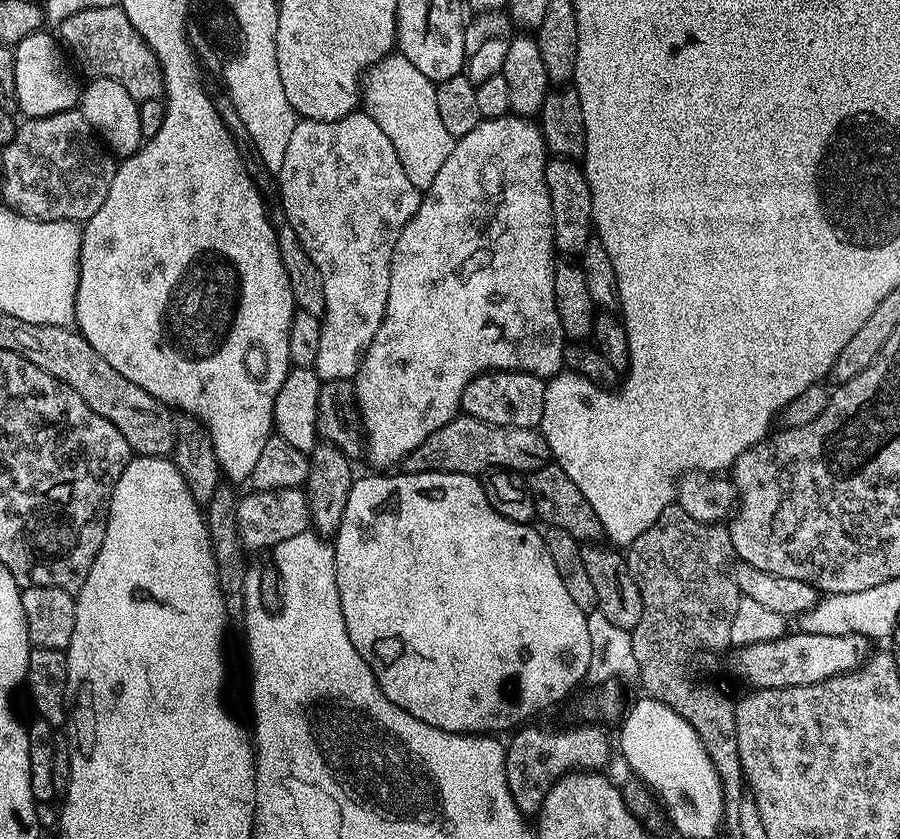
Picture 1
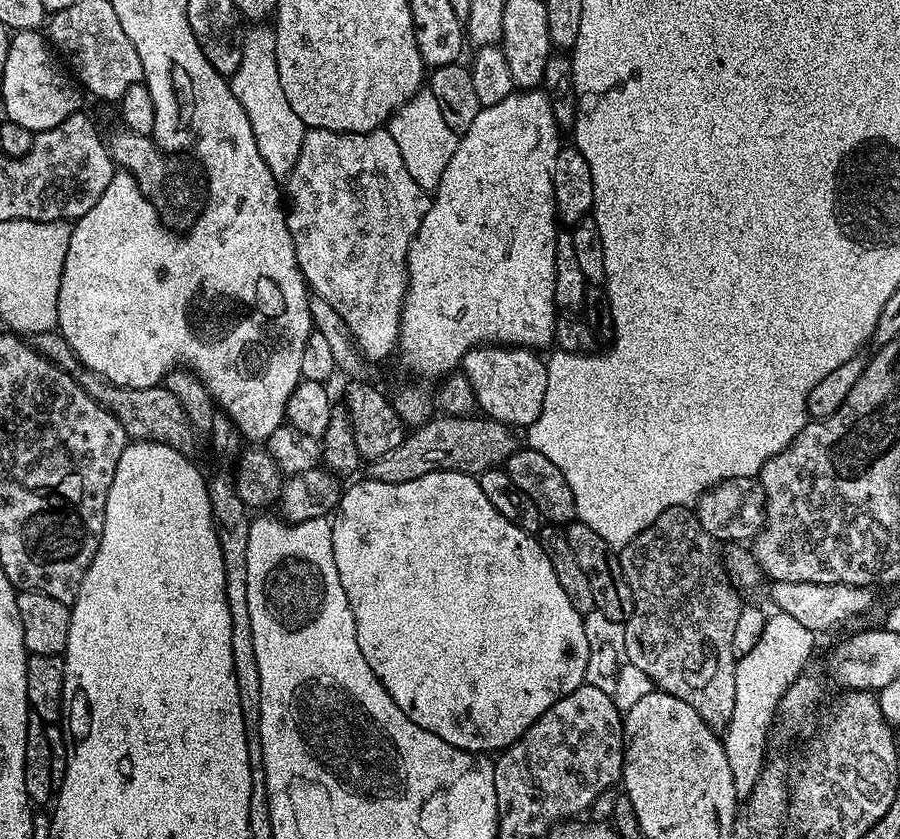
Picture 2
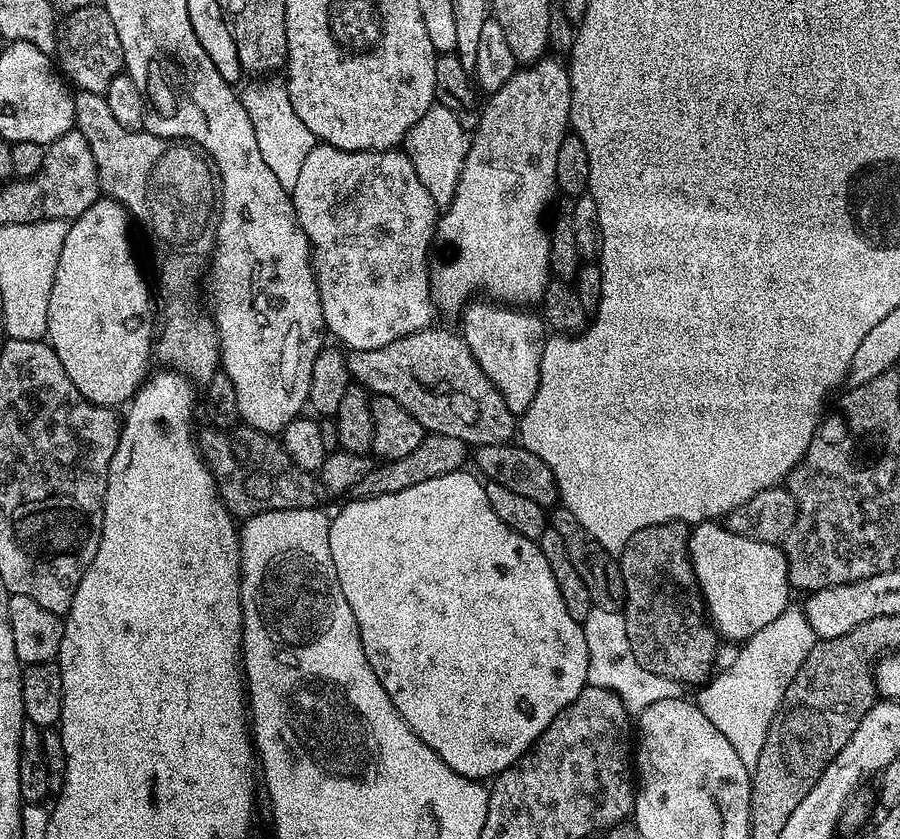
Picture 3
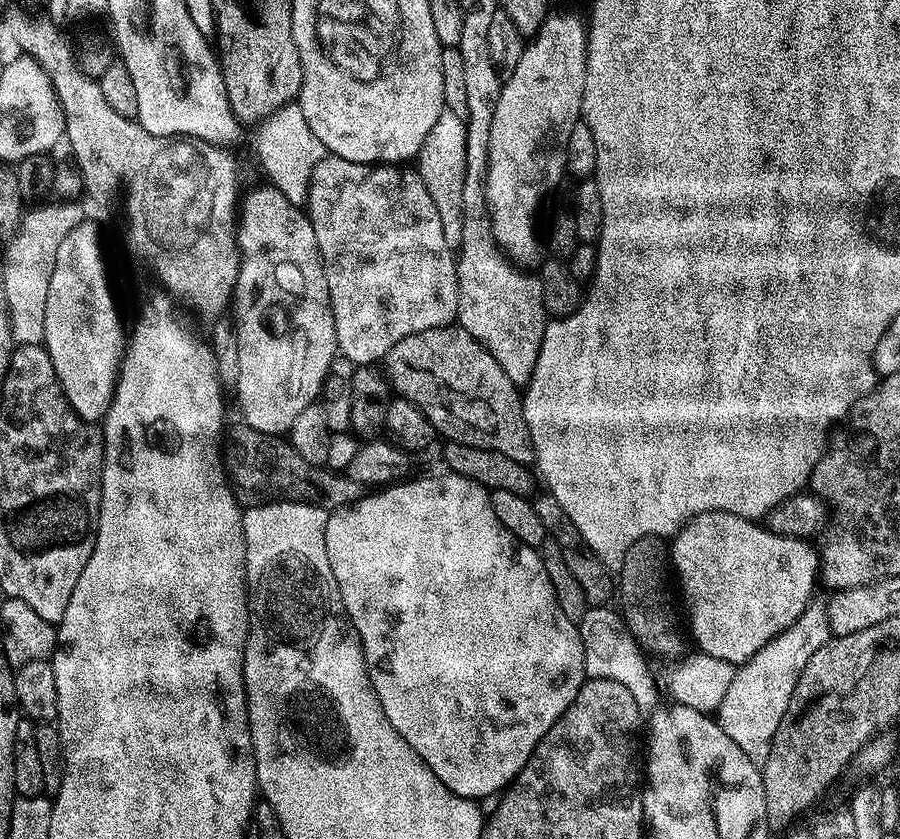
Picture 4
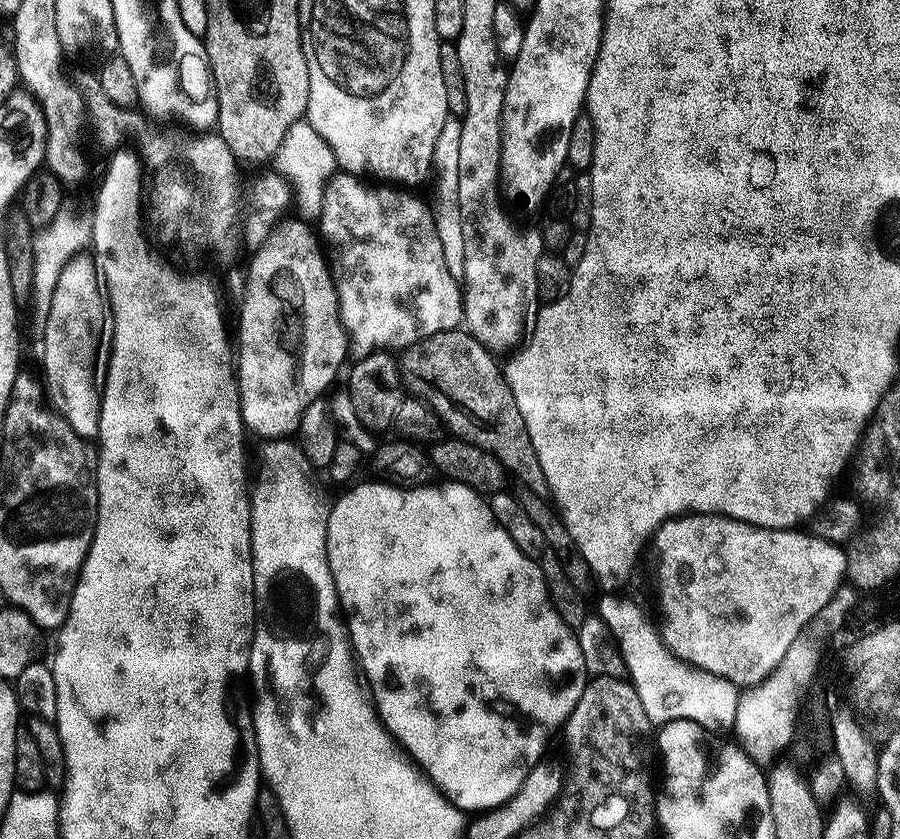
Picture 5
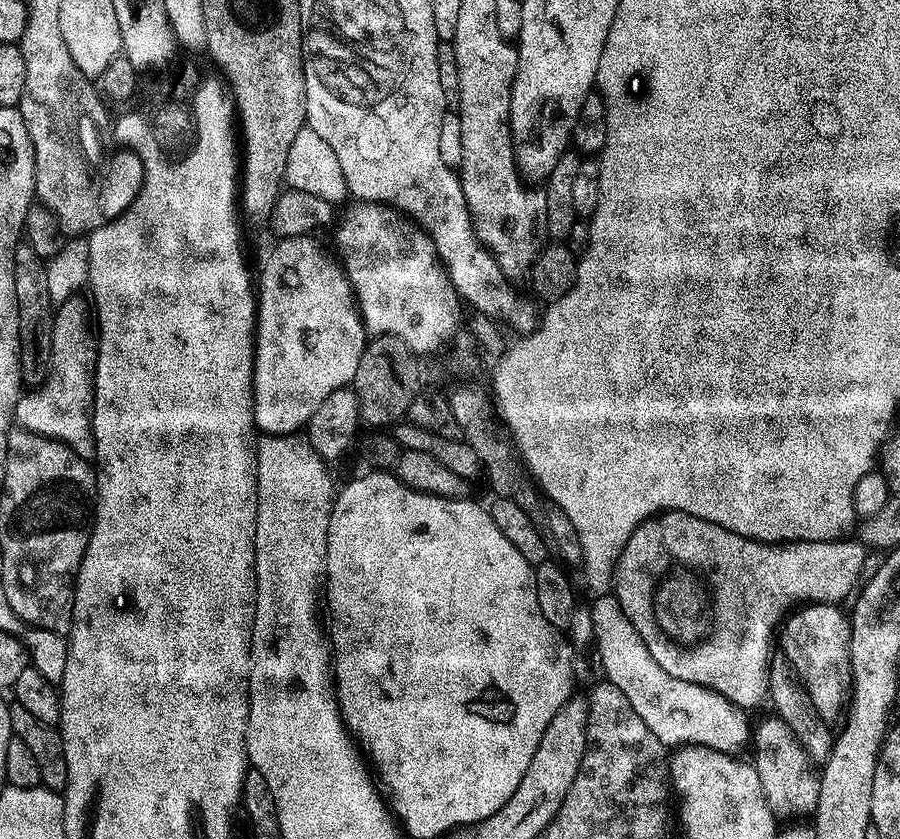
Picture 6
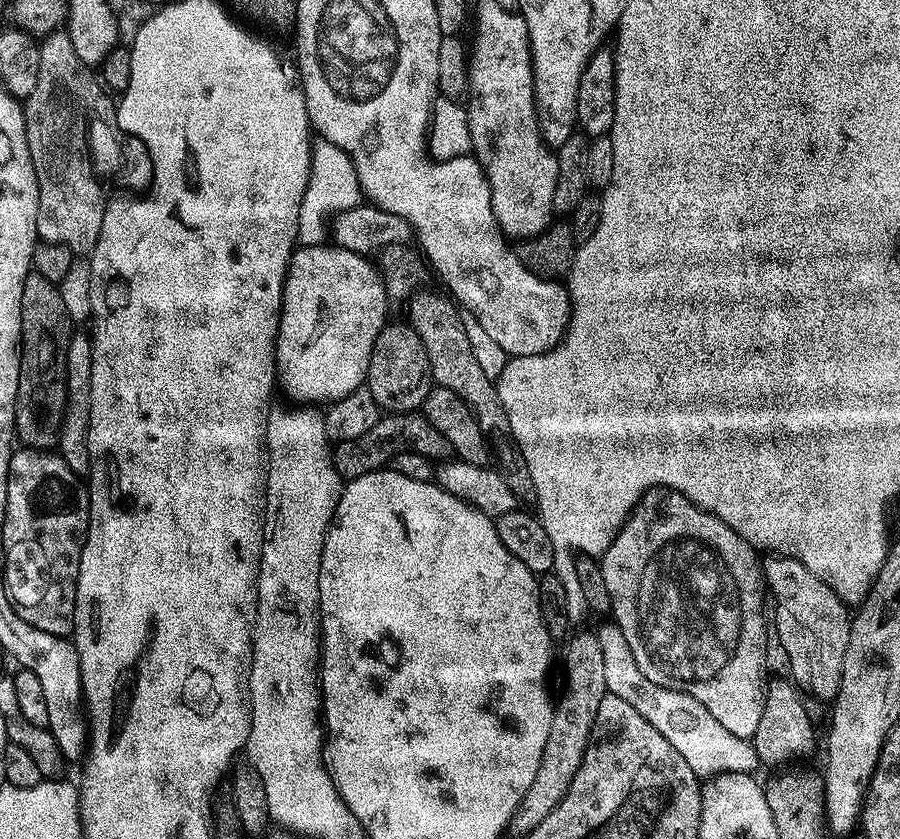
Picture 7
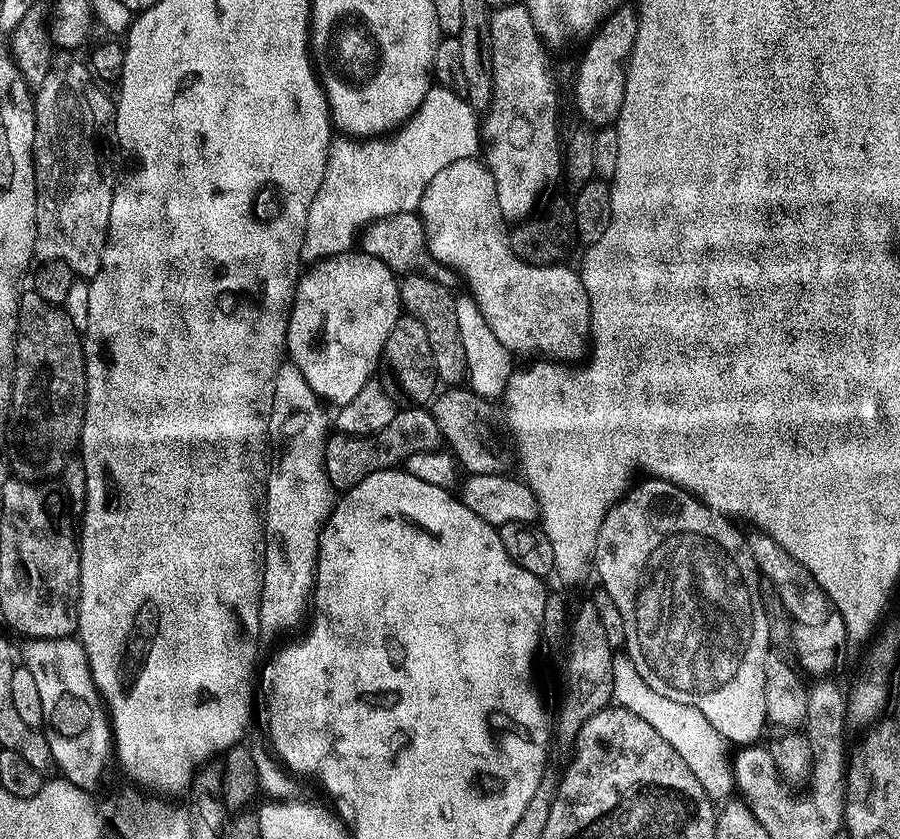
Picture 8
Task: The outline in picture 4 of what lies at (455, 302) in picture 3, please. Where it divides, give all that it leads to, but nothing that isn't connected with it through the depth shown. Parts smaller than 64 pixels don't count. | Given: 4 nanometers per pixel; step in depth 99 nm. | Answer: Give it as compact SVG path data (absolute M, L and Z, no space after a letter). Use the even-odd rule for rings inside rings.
M549 11L544 19L536 25L535 32L525 43L522 56L518 58L518 66L514 66L503 77L498 94L498 102L494 106L494 118L490 122L490 146L488 147L488 174L486 177L486 203L489 213L493 219L493 227L497 234L497 239L508 250L512 248L524 248L527 244L532 244L536 240L536 211L540 208L540 203L544 200L544 195L555 186L566 172L566 146L570 142L570 130L574 130L576 124L581 123L582 117L580 107L582 106L582 90L584 89L584 79L588 71L586 70L586 54L588 53L588 29L583 19L579 20L572 12L552 12Z

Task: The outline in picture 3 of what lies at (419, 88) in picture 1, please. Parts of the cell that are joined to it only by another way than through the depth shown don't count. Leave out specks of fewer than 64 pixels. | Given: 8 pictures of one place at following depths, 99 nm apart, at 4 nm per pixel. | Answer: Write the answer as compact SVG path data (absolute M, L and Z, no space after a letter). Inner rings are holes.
M435 102L414 122L402 145L414 166L414 174L418 174L418 182L430 190L430 198L434 198L437 209L443 210L450 206L454 198L454 190L458 186L458 178L462 174L462 166L466 162L466 154L470 143L469 129L464 128L446 106Z

